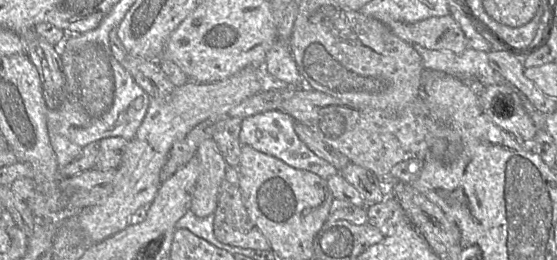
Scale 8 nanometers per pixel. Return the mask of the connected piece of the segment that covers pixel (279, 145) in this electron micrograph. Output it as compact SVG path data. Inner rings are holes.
M272 110L242 119L239 140L242 145L249 145L267 155L282 160L289 166L313 172L323 179L340 173L333 165L313 153L295 132L296 121L288 113Z

